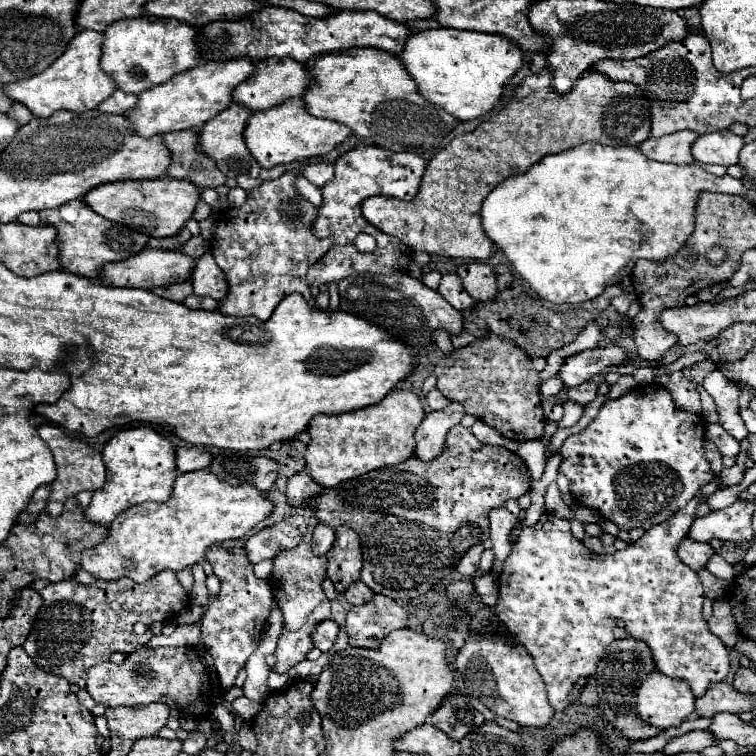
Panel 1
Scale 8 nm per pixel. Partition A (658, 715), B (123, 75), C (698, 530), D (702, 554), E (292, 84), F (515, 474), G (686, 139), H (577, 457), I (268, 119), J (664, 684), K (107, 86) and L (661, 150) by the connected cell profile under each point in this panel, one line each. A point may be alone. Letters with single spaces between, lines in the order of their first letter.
A J
B
C
D
E
F
G L
H
I
K

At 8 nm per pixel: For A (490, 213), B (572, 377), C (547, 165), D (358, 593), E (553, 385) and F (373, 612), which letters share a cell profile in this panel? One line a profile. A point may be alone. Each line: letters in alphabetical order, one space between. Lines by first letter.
A C
B
D
E
F

